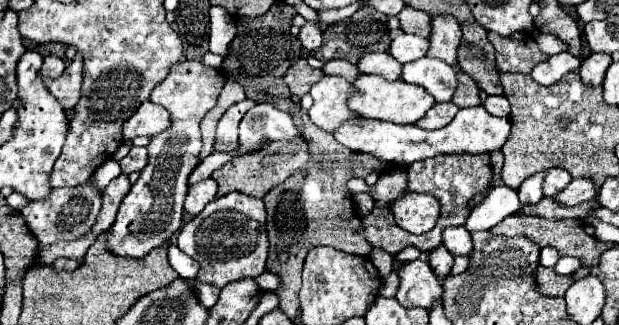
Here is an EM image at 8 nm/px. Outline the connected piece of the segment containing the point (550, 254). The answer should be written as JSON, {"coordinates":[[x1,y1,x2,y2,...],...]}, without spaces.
{"coordinates":[[541,248,541,254,539,254,539,260,541,264,539,266,545,266,545,268,553,268,555,262,559,258,559,252,555,248]]}

